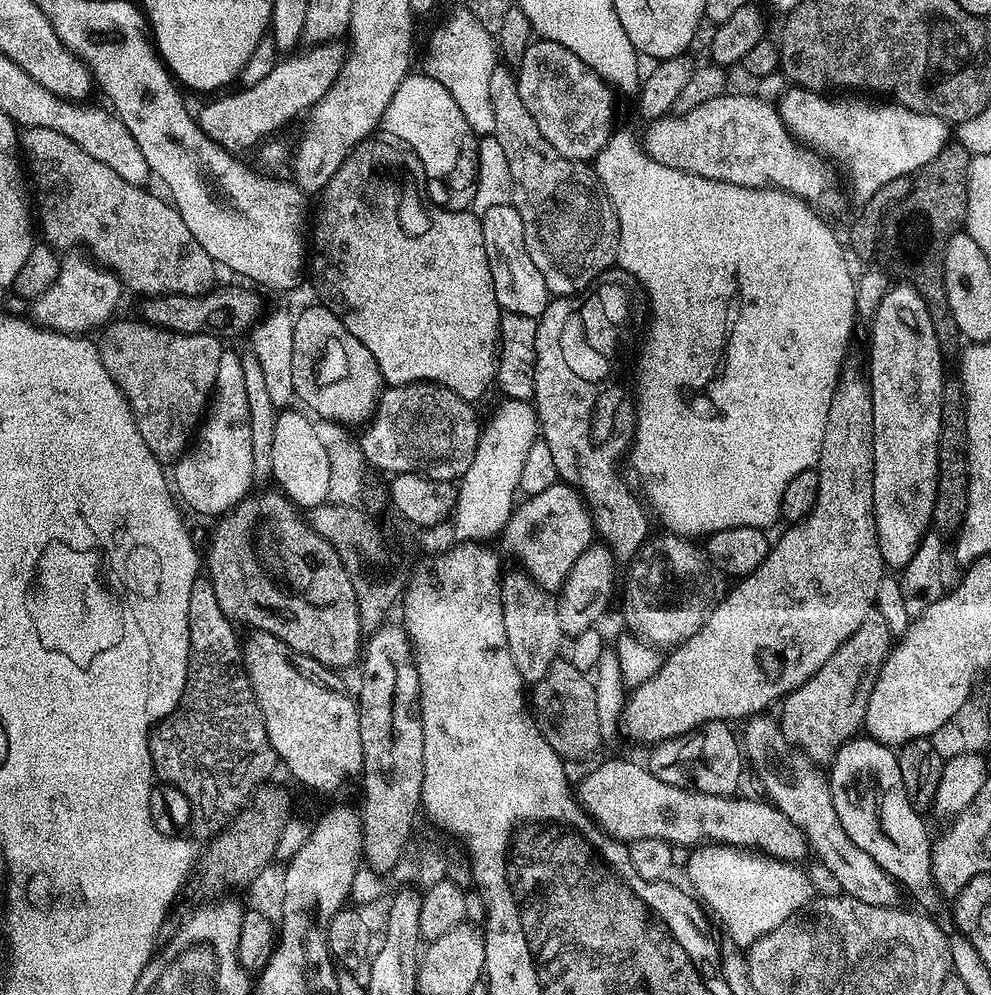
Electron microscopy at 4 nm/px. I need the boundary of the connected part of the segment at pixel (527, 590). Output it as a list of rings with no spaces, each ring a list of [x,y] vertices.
[[[515,570],[503,577],[500,582],[500,597],[506,626],[506,642],[510,646],[510,658],[524,679],[525,685],[534,686],[546,678],[546,670],[561,655],[560,643],[566,640],[556,613],[557,597],[532,581],[523,570]]]

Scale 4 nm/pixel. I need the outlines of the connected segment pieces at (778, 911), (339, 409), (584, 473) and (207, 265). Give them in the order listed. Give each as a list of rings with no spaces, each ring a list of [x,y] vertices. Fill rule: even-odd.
[[[713,842],[701,843],[693,852],[696,853],[688,860],[688,880],[692,883],[693,890],[697,892],[695,895],[702,901],[703,907],[707,911],[709,908],[724,923],[724,928],[728,931],[729,938],[736,943],[733,945],[737,949],[748,949],[754,941],[774,930],[774,926],[782,926],[786,918],[790,918],[813,899],[812,884],[808,881],[807,874],[800,869],[799,863],[780,860],[756,850]]]
[[[319,302],[313,304],[313,308],[304,308],[294,316],[295,399],[301,400],[309,413],[317,412],[314,414],[319,419],[345,426],[363,425],[371,421],[380,400],[382,381],[378,362],[330,309]]]
[[[552,298],[549,299],[546,310],[538,317],[534,405],[539,420],[539,435],[546,442],[546,446],[550,446],[557,477],[580,493],[580,499],[592,518],[595,535],[610,549],[617,565],[628,566],[636,559],[640,548],[650,536],[649,513],[641,497],[637,493],[636,497],[616,473],[616,459],[623,452],[625,455],[632,443],[632,439],[627,435],[628,428],[608,428],[608,420],[604,420],[604,428],[592,428],[592,400],[600,396],[600,388],[596,388],[596,380],[600,380],[600,356],[596,356],[592,348],[588,348],[588,324],[580,320],[580,312],[584,312],[584,308],[576,308],[576,304],[557,304]]]
[[[25,127],[19,133],[18,144],[26,161],[27,175],[28,172],[32,175],[32,184],[36,187],[36,200],[40,203],[39,231],[40,228],[44,231],[43,239],[53,249],[76,250],[81,244],[88,248],[84,250],[99,267],[114,273],[127,291],[129,288],[132,292],[141,292],[141,297],[144,298],[203,296],[204,293],[213,291],[217,283],[217,265],[210,254],[198,246],[194,234],[190,234],[186,222],[182,222],[182,214],[178,214],[176,207],[163,195],[155,196],[154,193],[147,192],[147,187],[126,182],[126,178],[114,174],[110,166],[105,166],[103,162],[98,162],[98,158],[86,154],[78,142],[70,142],[70,138],[66,138],[66,134],[58,134],[58,130]]]

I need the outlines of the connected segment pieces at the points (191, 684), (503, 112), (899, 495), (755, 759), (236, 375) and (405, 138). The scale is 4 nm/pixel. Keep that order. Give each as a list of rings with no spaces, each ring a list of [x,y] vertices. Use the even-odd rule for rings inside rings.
[[[207,575],[196,576],[194,586],[190,586],[188,625],[190,650],[186,686],[176,709],[166,714],[166,718],[159,720],[152,728],[148,735],[148,749],[155,779],[182,790],[190,802],[192,817],[188,828],[191,839],[207,842],[221,832],[232,816],[249,801],[248,790],[262,783],[271,774],[275,766],[278,766],[278,757],[275,749],[270,746],[264,715],[256,701],[248,672],[244,669],[242,644],[239,639],[236,641],[237,629],[233,621],[222,614],[222,606],[218,606],[214,586]]]
[[[497,66],[494,74],[490,74],[490,103],[494,106],[494,135],[505,150],[507,165],[510,166],[513,183],[511,204],[518,210],[518,214],[522,214],[530,262],[538,266],[538,274],[542,274],[553,297],[576,296],[591,287],[605,265],[616,264],[620,241],[620,223],[616,210],[591,163],[571,160],[558,154],[558,150],[554,150],[554,146],[542,138],[542,130],[538,130],[534,118],[530,118],[530,110],[526,110],[526,102],[522,102],[522,94],[518,94],[516,73],[512,68]]]
[[[911,286],[905,288],[889,287],[888,292],[881,300],[876,313],[871,317],[872,323],[872,353],[866,356],[866,375],[868,383],[872,385],[872,401],[874,402],[874,518],[876,519],[876,537],[880,553],[885,565],[892,570],[901,570],[914,558],[920,543],[930,532],[932,511],[936,501],[936,487],[938,486],[938,434],[942,422],[942,390],[946,373],[944,373],[945,357],[940,355],[938,338],[934,334],[934,322],[930,322],[930,310],[916,289]]]
[[[761,714],[751,717],[747,723],[748,730],[742,736],[742,748],[746,760],[752,763],[756,776],[762,787],[768,791],[767,799],[776,805],[798,830],[808,839],[808,847],[818,859],[824,863],[824,868],[836,879],[841,893],[858,898],[858,902],[866,902],[870,906],[893,907],[900,896],[901,889],[895,880],[886,874],[866,854],[866,850],[858,850],[854,842],[850,842],[850,834],[842,830],[842,822],[838,822],[838,810],[834,810],[832,801],[832,785],[829,777],[824,776],[819,767],[813,764],[803,752],[789,744],[782,734],[779,723],[771,720],[771,715]]]
[[[226,350],[222,358],[218,358],[218,378],[210,397],[211,403],[188,451],[174,465],[175,495],[194,511],[211,518],[219,518],[232,511],[254,488],[254,453],[250,451],[250,398],[246,398],[246,377],[242,374],[240,357],[239,351]]]
[[[409,74],[398,90],[394,90],[394,98],[390,98],[390,106],[386,106],[382,128],[393,141],[415,152],[422,162],[425,177],[436,183],[430,188],[431,203],[453,210],[464,210],[471,205],[479,174],[478,137],[470,130],[470,122],[466,122],[462,110],[458,110],[458,102],[450,98],[450,90],[446,90],[442,82],[423,74]]]

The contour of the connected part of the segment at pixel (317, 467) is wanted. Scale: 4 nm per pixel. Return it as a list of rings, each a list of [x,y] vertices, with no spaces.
[[[290,408],[277,415],[271,468],[273,479],[277,480],[284,495],[297,507],[309,510],[327,501],[329,465],[326,451],[315,435],[313,421],[303,411],[300,412]]]

